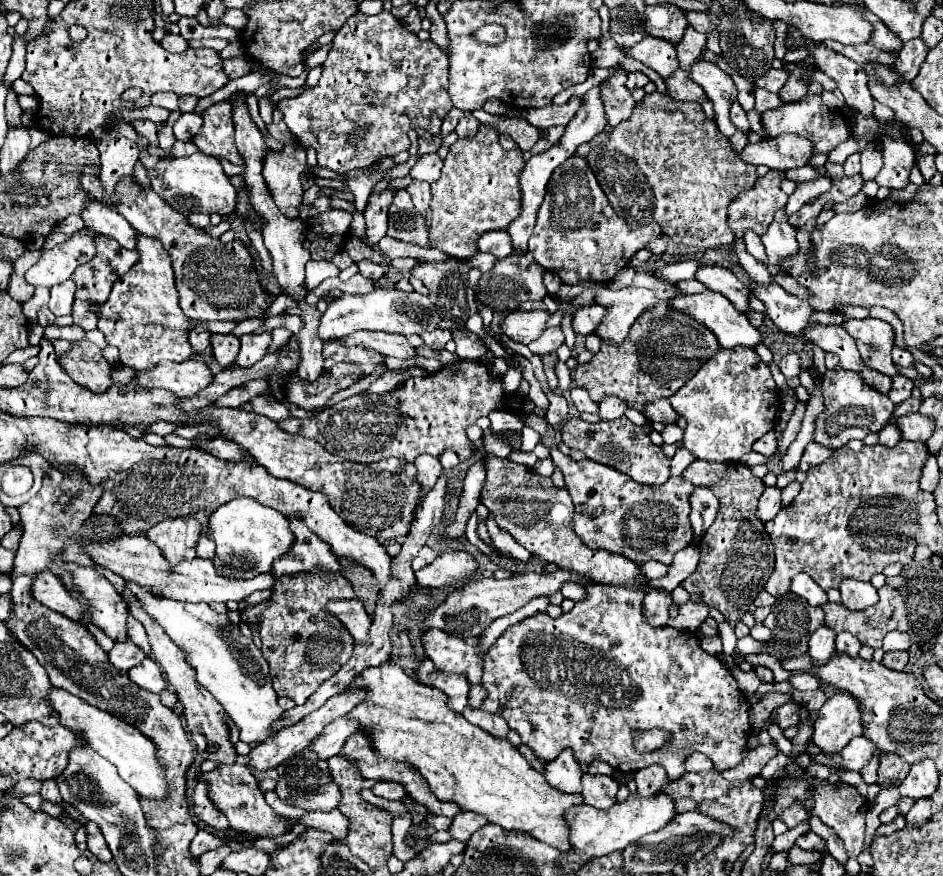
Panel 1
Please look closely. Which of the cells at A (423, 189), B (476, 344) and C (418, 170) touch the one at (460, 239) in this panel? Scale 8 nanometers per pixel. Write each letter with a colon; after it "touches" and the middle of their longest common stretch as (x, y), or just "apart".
A: touches (430, 201)
B: apart
C: touches (440, 172)

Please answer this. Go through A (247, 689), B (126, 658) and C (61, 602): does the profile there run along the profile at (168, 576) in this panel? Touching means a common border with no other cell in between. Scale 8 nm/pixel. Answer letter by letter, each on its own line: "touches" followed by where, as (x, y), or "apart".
A: touches (165, 596)
B: apart
C: apart

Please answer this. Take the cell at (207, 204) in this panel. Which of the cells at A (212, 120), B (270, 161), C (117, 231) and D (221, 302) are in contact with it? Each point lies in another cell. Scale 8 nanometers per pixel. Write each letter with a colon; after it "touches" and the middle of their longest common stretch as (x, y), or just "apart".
A: touches (209, 154)
B: apart
C: apart
D: touches (168, 203)

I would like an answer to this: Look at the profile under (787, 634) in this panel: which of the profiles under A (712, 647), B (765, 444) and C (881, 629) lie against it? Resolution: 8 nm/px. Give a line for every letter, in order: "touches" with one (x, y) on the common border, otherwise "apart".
A: apart
B: apart
C: touches (824, 614)

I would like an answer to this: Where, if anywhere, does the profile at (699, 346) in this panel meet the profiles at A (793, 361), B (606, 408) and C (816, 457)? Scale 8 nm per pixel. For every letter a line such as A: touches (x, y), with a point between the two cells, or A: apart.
A: apart
B: touches (617, 396)
C: apart

